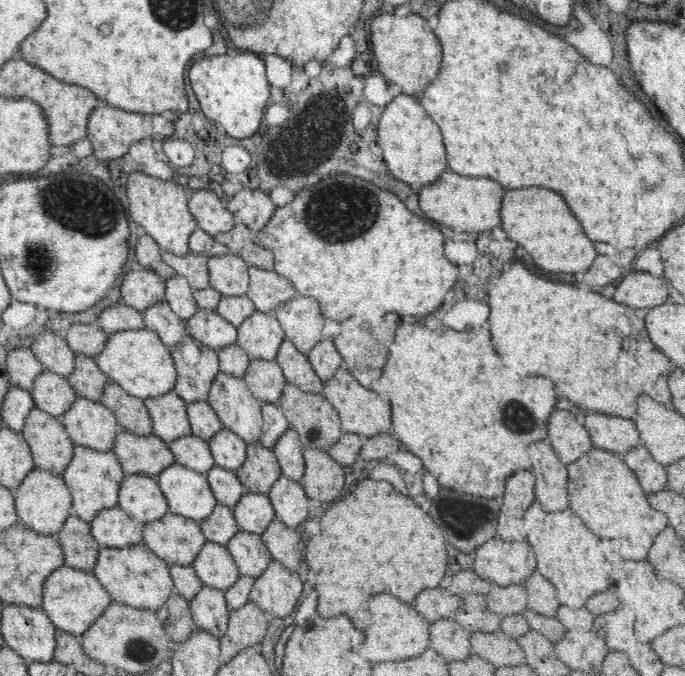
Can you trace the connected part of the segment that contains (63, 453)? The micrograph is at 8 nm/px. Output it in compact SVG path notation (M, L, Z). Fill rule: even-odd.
M35 406L28 412L21 432L32 451L36 468L62 475L74 456L75 446L62 420Z

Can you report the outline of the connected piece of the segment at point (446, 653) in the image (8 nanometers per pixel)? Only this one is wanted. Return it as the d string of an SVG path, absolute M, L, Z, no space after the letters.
M440 620L429 628L432 648L448 660L464 660L470 654L470 634L452 620Z

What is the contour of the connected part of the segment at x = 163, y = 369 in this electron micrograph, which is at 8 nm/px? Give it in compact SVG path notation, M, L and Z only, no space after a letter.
M146 326L142 330L122 330L108 335L104 351L95 358L98 368L118 383L132 396L158 398L170 392L176 384L176 367L171 356L171 349L166 347L158 337L158 333Z

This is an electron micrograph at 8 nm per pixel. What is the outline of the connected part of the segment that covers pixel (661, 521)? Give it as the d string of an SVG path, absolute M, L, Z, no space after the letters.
M593 447L567 467L568 504L594 534L628 540L642 536L646 540L654 540L669 525L668 517L662 511L652 508L648 494L621 455Z

